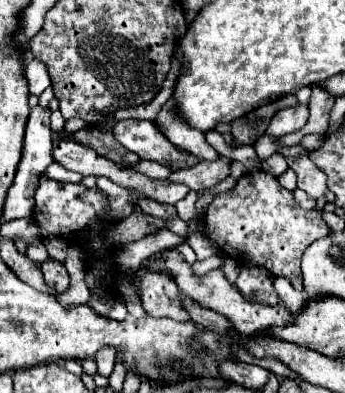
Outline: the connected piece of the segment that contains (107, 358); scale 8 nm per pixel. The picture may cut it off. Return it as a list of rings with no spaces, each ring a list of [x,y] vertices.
[[[110,347],[100,349],[94,359],[98,363],[98,373],[104,377],[110,377],[112,367],[114,367],[114,359],[116,359],[116,349],[110,349]]]

